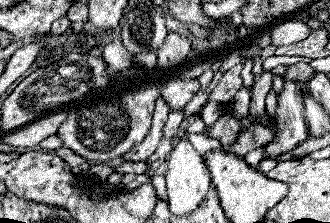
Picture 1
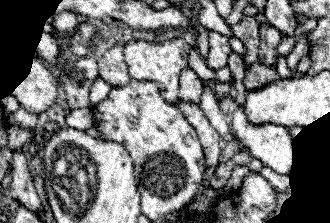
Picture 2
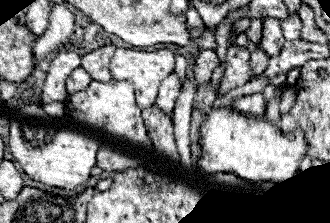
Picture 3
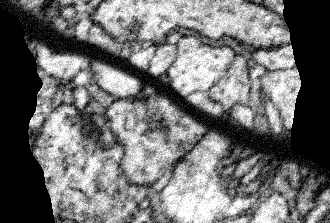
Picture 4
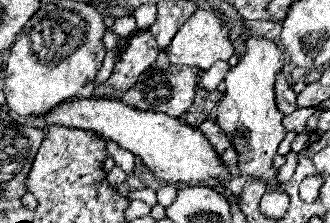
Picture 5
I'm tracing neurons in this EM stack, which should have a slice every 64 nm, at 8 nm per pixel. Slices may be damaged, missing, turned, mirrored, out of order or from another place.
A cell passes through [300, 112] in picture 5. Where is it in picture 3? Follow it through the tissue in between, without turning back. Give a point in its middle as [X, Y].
[259, 61]

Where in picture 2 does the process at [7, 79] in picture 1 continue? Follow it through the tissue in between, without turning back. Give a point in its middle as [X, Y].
[24, 191]

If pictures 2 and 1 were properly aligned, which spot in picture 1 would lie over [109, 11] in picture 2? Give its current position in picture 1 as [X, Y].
[213, 3]

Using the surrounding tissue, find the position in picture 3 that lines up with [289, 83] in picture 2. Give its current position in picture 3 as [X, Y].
[263, 127]

